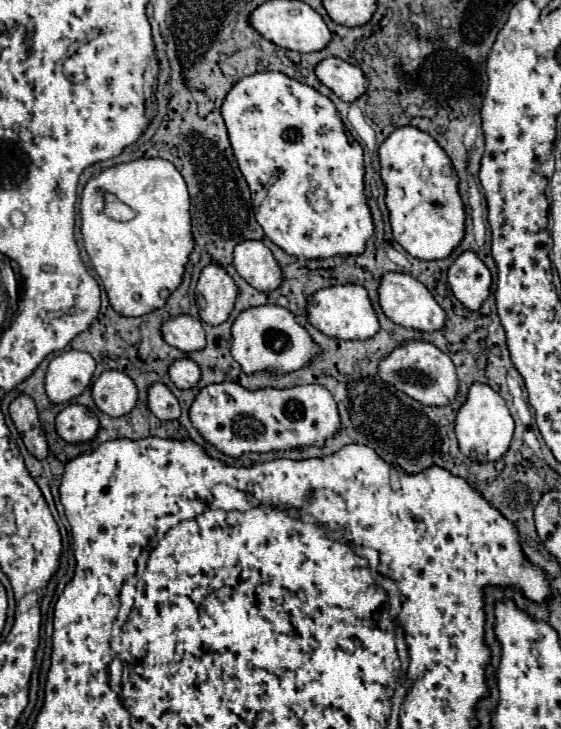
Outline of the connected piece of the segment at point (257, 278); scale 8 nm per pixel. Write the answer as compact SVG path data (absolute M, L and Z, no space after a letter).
M244 240L236 244L232 264L236 272L256 290L274 290L282 282L280 266L276 264L270 248L258 240Z

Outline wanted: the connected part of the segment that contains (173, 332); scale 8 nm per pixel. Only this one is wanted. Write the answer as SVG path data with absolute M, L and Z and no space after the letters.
M176 316L172 320L164 320L164 328L160 328L164 332L164 340L182 350L182 352L194 352L194 350L202 350L206 340L204 340L204 328L200 324L200 320L192 318L192 316Z

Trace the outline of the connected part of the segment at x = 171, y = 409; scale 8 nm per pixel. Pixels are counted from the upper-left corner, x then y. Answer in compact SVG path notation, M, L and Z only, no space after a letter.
M152 384L152 388L148 388L148 408L160 420L174 420L180 416L178 400L166 384Z

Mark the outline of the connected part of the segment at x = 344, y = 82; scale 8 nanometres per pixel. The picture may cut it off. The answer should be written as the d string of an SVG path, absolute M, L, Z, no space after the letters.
M324 58L316 70L316 78L328 86L340 100L354 102L362 92L366 92L366 78L358 66L352 66L340 58Z

